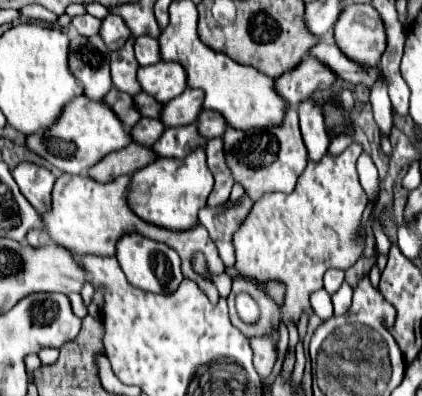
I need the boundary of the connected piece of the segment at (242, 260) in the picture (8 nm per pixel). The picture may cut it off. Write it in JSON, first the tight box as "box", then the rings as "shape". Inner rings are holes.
{"box":[228,142,366,336],"shape":[[[352,142],[342,154],[332,156],[330,152],[326,152],[320,162],[312,162],[308,160],[306,170],[300,174],[300,180],[294,188],[294,192],[290,194],[282,194],[282,192],[268,192],[264,196],[260,196],[250,214],[244,218],[244,222],[238,226],[238,230],[232,236],[232,244],[236,250],[236,264],[234,268],[238,270],[238,276],[232,278],[232,292],[228,296],[228,310],[230,310],[230,322],[246,336],[266,336],[272,330],[278,330],[280,324],[288,326],[298,324],[300,316],[312,314],[312,306],[310,306],[310,294],[322,288],[322,276],[324,270],[328,268],[350,268],[356,264],[356,260],[362,256],[364,246],[366,246],[366,230],[362,226],[362,212],[366,206],[366,196],[364,190],[358,182],[358,174],[356,174],[356,160],[362,154],[362,146],[358,142]],[[268,282],[280,282],[284,284],[284,304],[278,306],[266,292],[266,284]],[[240,292],[248,292],[260,306],[260,320],[258,324],[250,326],[244,324],[234,308],[234,298]]]}

